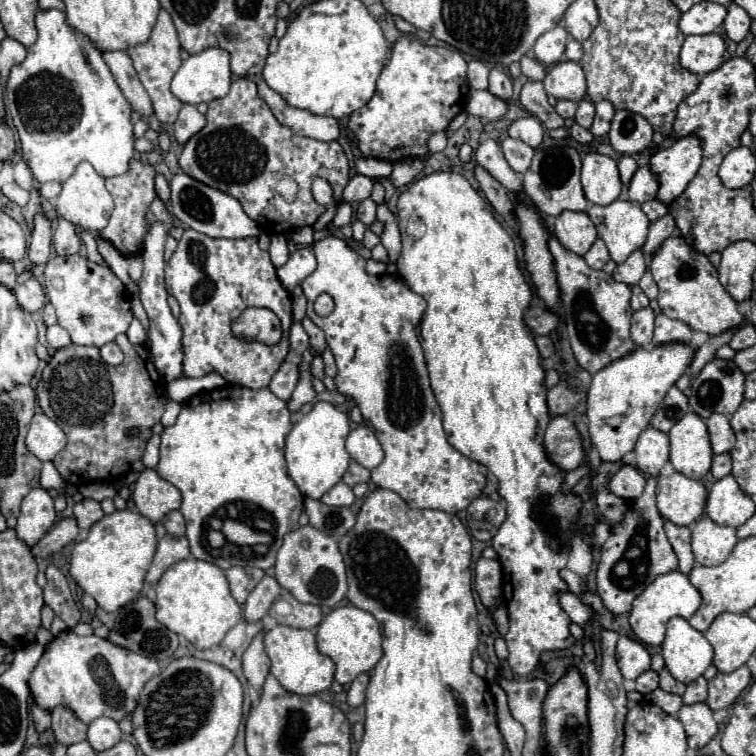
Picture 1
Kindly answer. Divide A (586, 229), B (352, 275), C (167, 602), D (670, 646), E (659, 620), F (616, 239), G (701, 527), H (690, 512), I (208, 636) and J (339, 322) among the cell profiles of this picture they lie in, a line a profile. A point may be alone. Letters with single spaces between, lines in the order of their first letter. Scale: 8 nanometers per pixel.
A
B J
C I
D
E
F
G
H

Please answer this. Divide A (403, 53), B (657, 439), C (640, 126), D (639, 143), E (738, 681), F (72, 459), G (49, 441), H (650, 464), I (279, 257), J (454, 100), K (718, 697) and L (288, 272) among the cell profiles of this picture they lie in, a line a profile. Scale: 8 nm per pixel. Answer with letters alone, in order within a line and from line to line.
A J
B H
C D
E K
F
G
I
L

